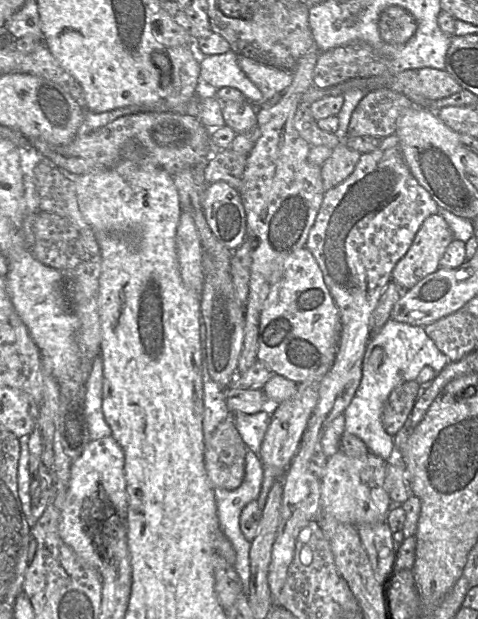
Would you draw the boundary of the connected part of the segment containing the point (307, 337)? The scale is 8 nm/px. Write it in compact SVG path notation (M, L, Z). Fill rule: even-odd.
M307 248L288 255L281 263L281 274L270 286L259 321L257 359L265 363L273 373L293 382L320 381L332 367L341 336L340 312L325 284L322 271Z

